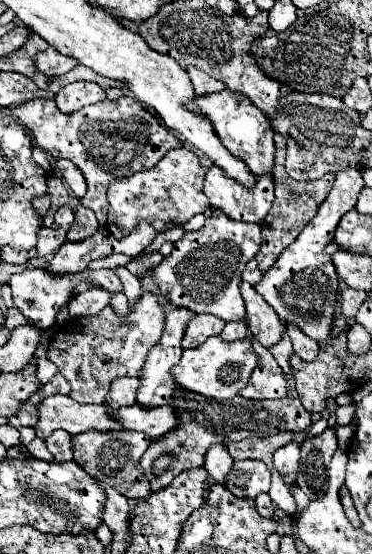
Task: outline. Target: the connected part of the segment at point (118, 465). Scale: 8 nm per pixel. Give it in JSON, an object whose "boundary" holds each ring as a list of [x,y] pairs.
{"boundary":[[[85,431],[73,437],[73,447],[75,447],[75,463],[79,467],[83,467],[93,479],[97,481],[105,481],[107,485],[111,485],[115,491],[123,493],[127,499],[143,499],[151,493],[149,489],[149,481],[143,477],[143,473],[139,471],[139,459],[141,455],[147,451],[147,447],[151,445],[151,437],[147,437],[145,433],[139,431]]]}

